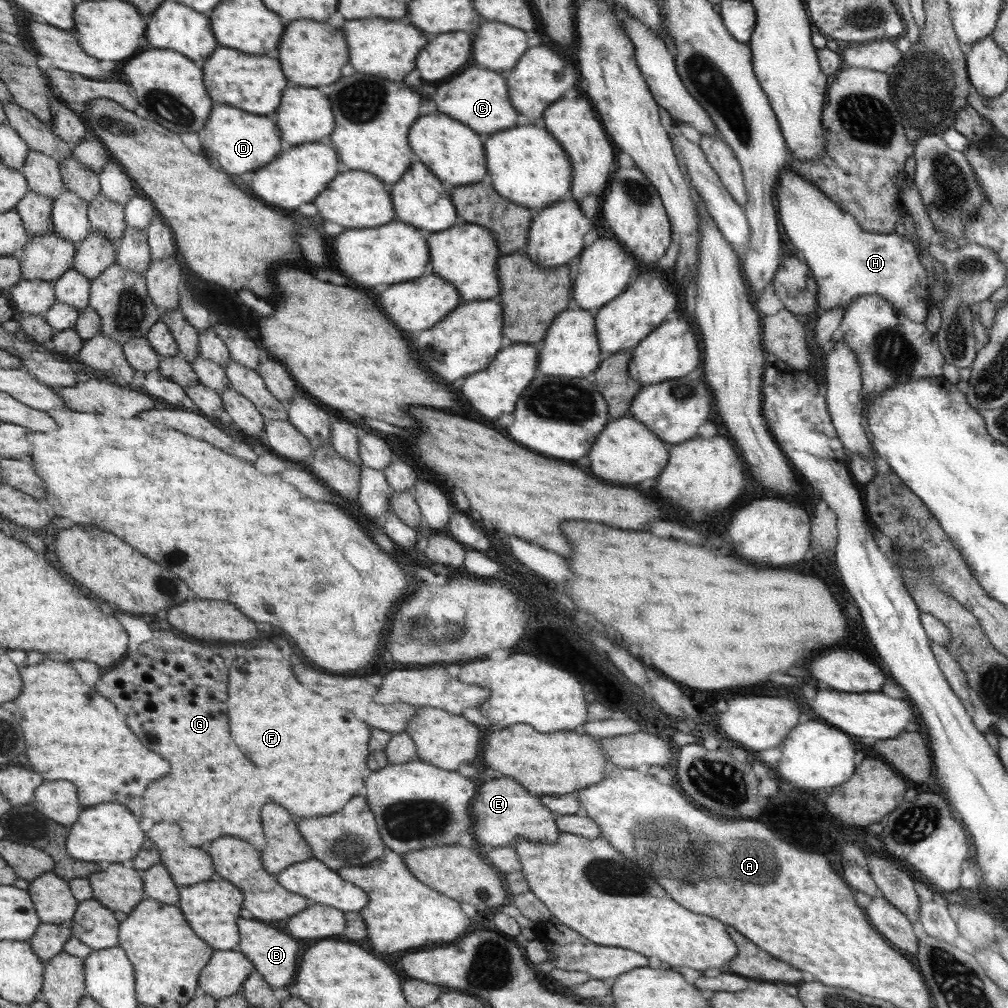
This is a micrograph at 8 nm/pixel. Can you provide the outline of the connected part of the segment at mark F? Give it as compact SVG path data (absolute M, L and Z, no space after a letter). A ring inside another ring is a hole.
M276 638L262 648L243 650L233 660L229 672L230 726L234 726L234 742L238 742L240 750L246 750L250 760L262 766L266 782L264 790L268 792L270 802L286 806L290 814L298 816L297 820L326 817L340 812L350 799L366 796L366 776L373 772L368 770L369 765L366 766L366 758L371 756L368 751L370 728L354 714L336 710L336 706L320 694L302 688L290 670L292 664L298 664L298 656L292 652L286 638Z

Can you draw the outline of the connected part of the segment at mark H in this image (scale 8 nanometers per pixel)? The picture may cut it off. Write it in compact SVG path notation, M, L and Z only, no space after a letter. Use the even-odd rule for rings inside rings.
M789 169L781 170L777 178L777 200L778 219L785 227L788 240L797 248L799 256L806 261L806 265L817 279L817 285L820 287L817 301L824 311L846 309L857 298L877 294L914 322L925 322L929 316L930 286L927 272L918 260L918 248L912 242L898 236L898 232L878 234L866 231L848 211L834 203L819 187Z

